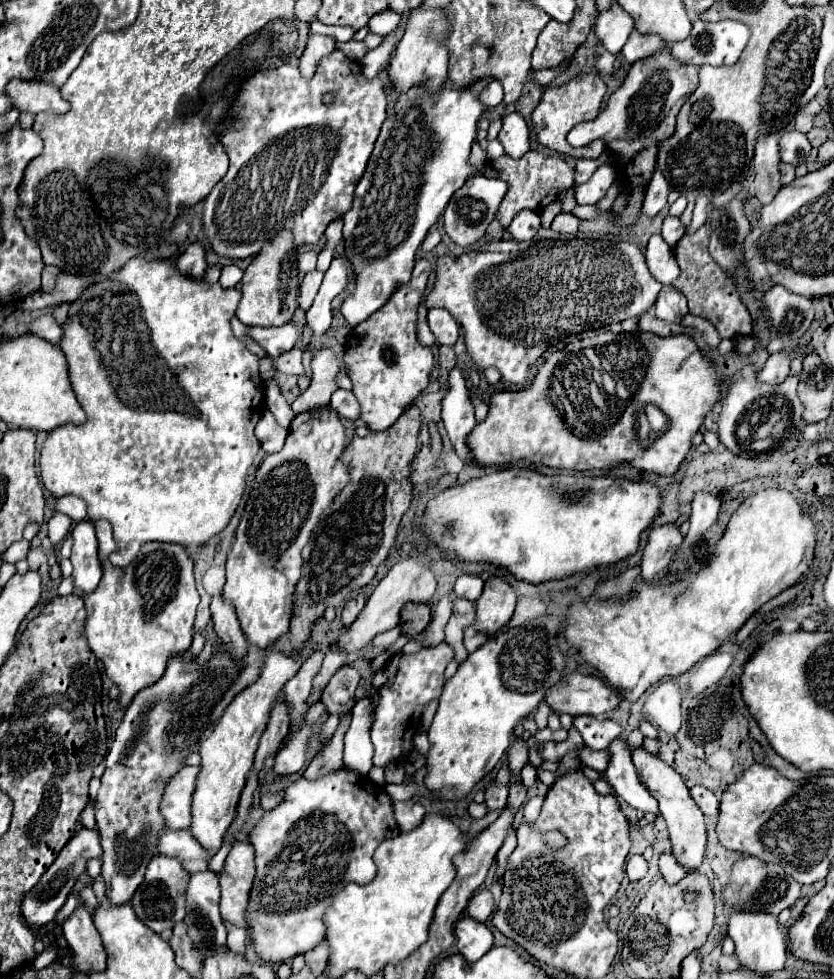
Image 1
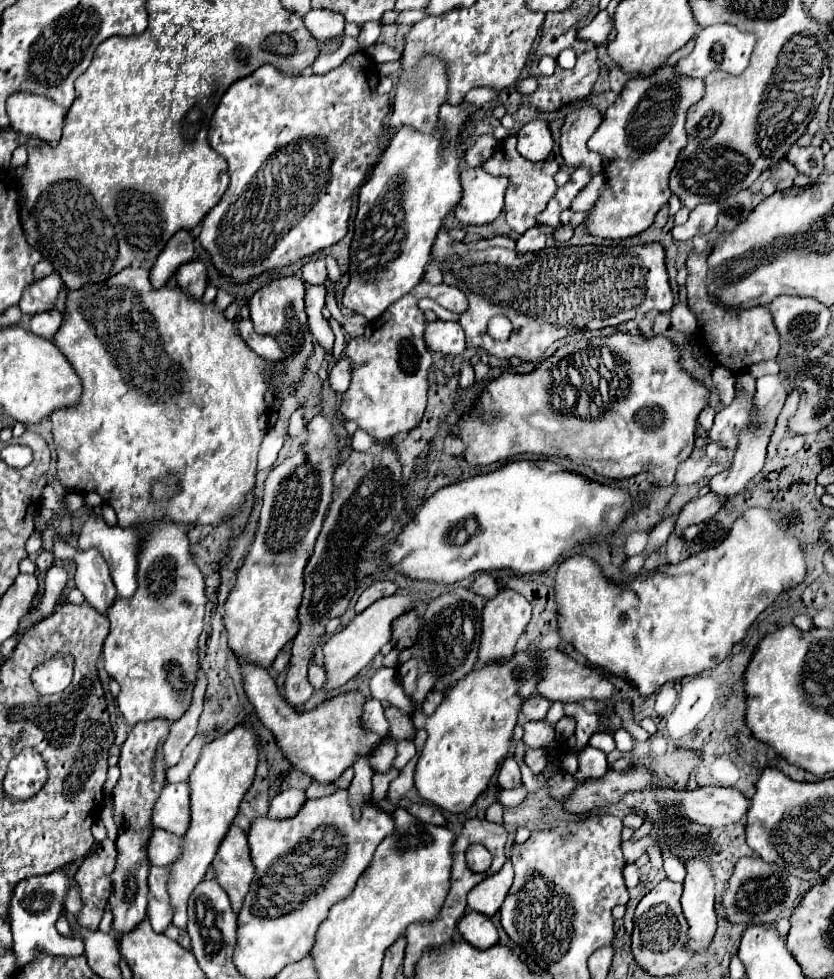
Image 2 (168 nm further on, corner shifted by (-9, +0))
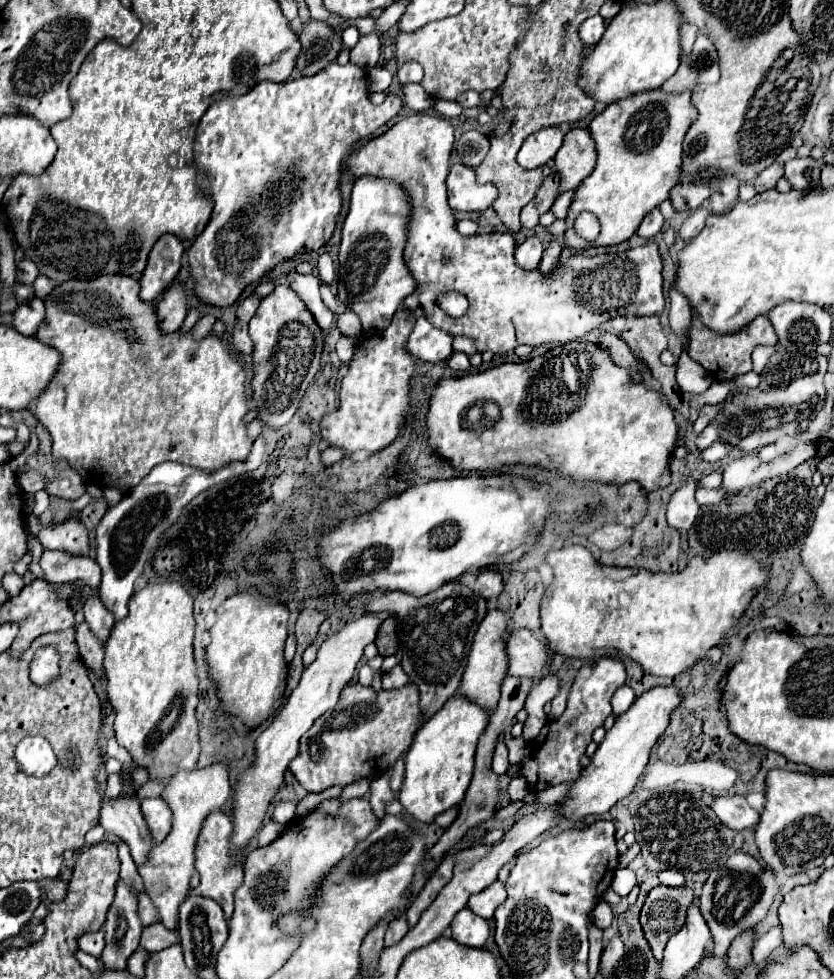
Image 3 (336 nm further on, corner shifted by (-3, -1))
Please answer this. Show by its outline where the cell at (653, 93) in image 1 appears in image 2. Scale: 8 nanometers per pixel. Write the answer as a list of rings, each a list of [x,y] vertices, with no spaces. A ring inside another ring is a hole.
[[[660,67],[648,77],[634,77],[618,99],[606,109],[602,125],[588,139],[588,149],[602,155],[606,187],[586,217],[588,233],[606,239],[626,239],[646,231],[654,215],[668,203],[668,175],[686,145],[686,111],[704,95],[704,81],[676,73],[676,67]]]

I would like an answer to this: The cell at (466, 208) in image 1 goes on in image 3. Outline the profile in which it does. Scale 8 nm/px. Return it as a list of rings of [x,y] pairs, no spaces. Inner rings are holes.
[[[452,164],[448,174],[448,202],[452,210],[486,210],[494,204],[498,188],[494,184],[478,184],[474,170],[466,164]]]

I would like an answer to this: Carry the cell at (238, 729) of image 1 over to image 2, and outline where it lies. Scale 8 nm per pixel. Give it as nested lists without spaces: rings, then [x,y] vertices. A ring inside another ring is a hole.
[[[236,725],[236,729],[214,739],[202,749],[202,755],[190,775],[192,823],[188,833],[184,835],[184,855],[180,861],[170,865],[172,879],[168,893],[174,907],[172,925],[180,929],[186,929],[186,901],[194,891],[194,887],[204,879],[208,867],[212,865],[220,841],[226,837],[232,819],[236,817],[238,807],[254,781],[256,765],[258,765],[258,735],[252,725]]]

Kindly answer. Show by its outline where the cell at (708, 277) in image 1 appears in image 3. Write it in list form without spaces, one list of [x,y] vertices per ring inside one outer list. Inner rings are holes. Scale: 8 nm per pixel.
[[[692,312],[692,330],[690,330],[690,350],[688,356],[702,364],[716,380],[726,380],[726,378],[736,378],[740,374],[746,374],[752,370],[752,352],[756,346],[776,346],[778,336],[766,316],[758,316],[750,326],[742,328],[736,334],[716,334],[708,330],[700,320],[698,314]]]

